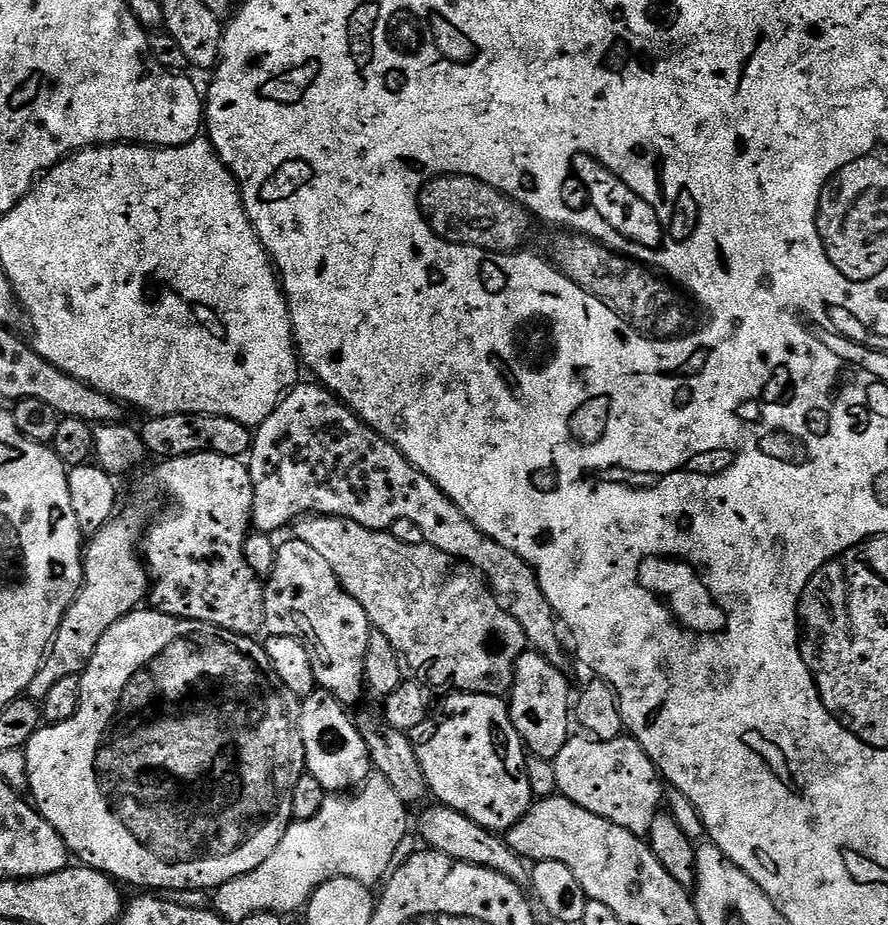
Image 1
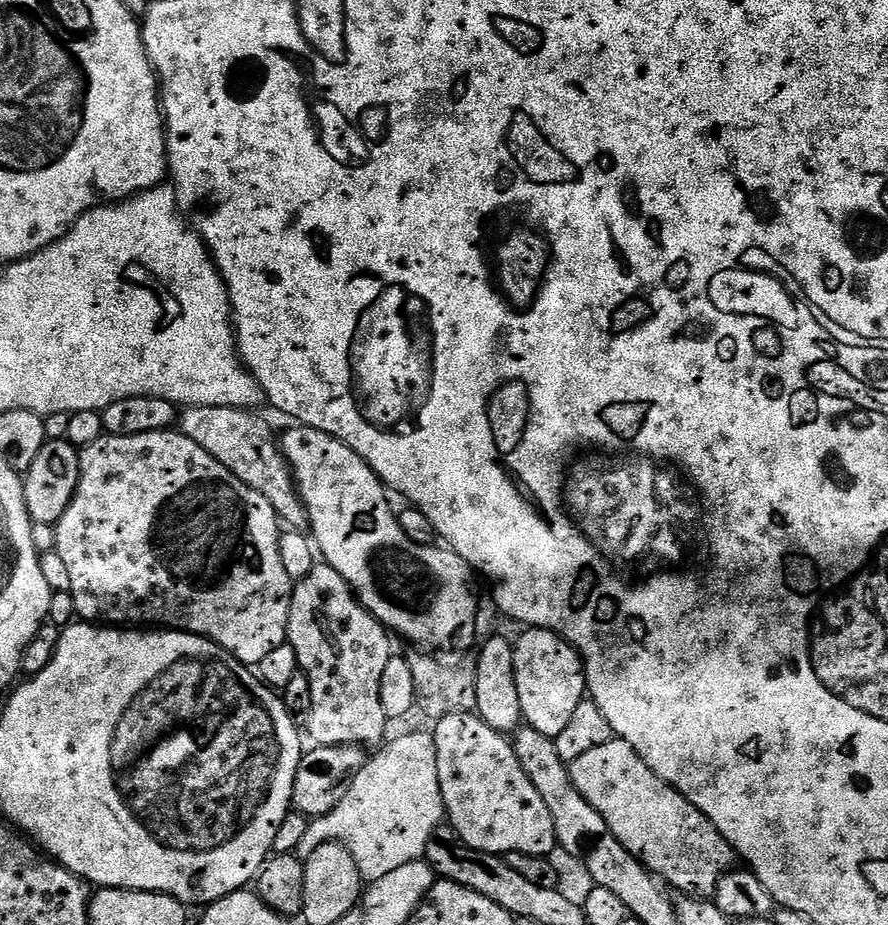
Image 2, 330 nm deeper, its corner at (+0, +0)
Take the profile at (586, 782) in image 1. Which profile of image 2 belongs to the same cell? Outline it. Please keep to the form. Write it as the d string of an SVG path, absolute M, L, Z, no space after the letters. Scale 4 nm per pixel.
M614 738L606 742L606 746L598 746L587 754L582 754L582 758L578 758L570 766L570 773L574 786L578 786L578 794L582 794L582 798L586 798L586 802L590 802L590 806L594 806L598 814L602 814L614 838L618 838L618 842L626 846L628 853L636 857L653 876L663 881L669 889L677 888L685 897L715 897L720 879L727 872L733 871L735 864L732 863L737 863L736 853L732 851L730 842L722 838L714 822L710 822L710 818L706 818L706 814L695 808L682 793L674 790L674 786L658 778L658 774L654 774L654 770L650 770L650 766L642 762L634 746Z

